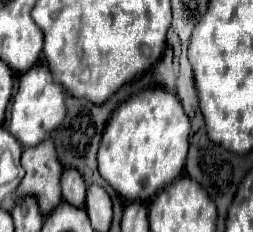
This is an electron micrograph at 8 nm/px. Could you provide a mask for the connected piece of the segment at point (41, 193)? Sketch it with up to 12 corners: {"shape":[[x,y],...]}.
{"shape":[[53,142],[25,148],[19,192],[37,194],[41,212],[61,202],[63,172]]}

